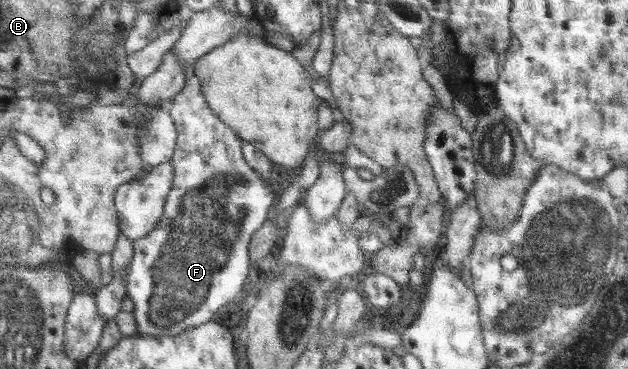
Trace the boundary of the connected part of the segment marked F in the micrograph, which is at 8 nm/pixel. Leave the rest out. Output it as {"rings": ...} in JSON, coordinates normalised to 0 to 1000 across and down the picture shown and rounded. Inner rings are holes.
{"rings":[[[311,206],[296,214],[291,249],[285,249],[275,266],[275,274],[268,285],[268,298],[282,350],[280,396],[271,431],[277,463],[272,512],[266,523],[261,569],[255,602],[247,612],[247,621],[223,650],[217,648],[212,656],[212,696],[205,710],[202,751],[197,751],[201,805],[205,805],[213,827],[212,854],[218,873],[218,911],[277,911],[295,900],[296,892],[314,889],[315,881],[326,878],[328,870],[333,870],[355,832],[355,821],[371,816],[377,805],[377,794],[384,789],[384,778],[387,778],[387,767],[393,756],[393,740],[396,740],[400,642],[425,599],[425,572],[428,572],[428,561],[432,561],[438,531],[447,528],[438,523],[435,515],[438,512],[438,501],[428,491],[420,491],[408,463],[400,458],[390,420],[385,415],[385,377],[333,293],[320,249],[320,228],[317,228],[317,217]]]}

